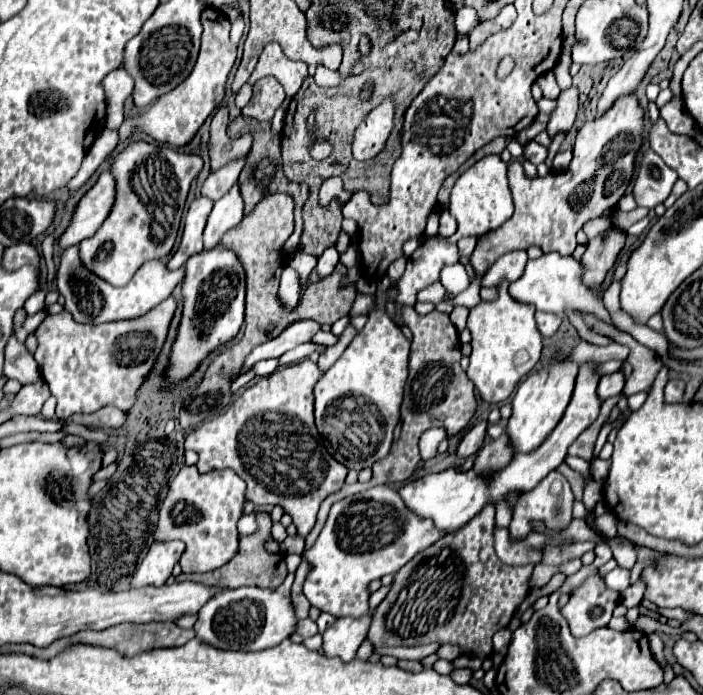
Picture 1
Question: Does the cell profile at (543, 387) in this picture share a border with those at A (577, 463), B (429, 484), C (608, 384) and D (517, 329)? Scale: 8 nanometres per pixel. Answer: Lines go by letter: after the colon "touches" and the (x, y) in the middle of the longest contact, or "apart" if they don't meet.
A: apart
B: touches (560, 418)
C: apart
D: touches (517, 385)

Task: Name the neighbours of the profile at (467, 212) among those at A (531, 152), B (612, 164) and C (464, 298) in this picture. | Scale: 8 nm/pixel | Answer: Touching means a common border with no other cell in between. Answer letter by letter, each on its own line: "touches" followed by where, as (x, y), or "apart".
A: apart
B: touches (513, 205)
C: apart

